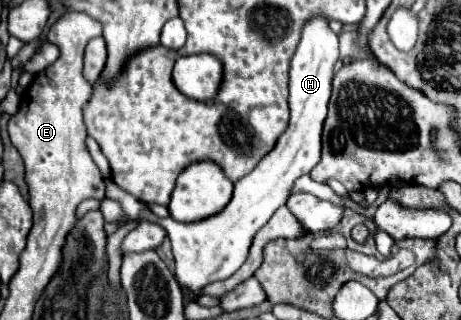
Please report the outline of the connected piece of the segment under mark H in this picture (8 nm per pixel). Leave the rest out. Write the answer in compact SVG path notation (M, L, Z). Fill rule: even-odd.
M319 16L311 18L305 24L301 42L291 60L289 126L279 136L275 148L255 166L255 170L235 182L233 198L223 208L223 214L215 214L215 218L207 218L207 222L191 224L175 222L171 216L163 220L159 218L159 224L165 228L173 244L177 282L189 302L195 302L207 284L225 280L243 266L257 230L271 218L271 214L275 214L279 206L287 204L295 180L303 174L309 174L319 164L321 130L331 96L333 66L339 60L339 40L337 34L331 32L327 22L327 18Z

